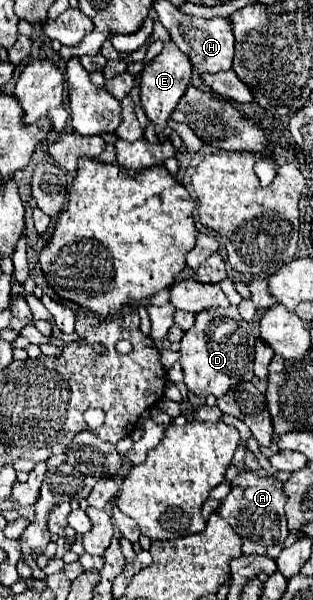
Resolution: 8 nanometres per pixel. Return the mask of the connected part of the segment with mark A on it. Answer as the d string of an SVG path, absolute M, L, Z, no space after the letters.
M245 469L247 473L239 473L237 479L233 479L233 487L231 487L231 493L221 501L221 507L217 509L217 513L221 517L225 517L225 521L239 533L239 537L243 539L243 555L265 555L265 551L271 547L271 545L281 545L289 531L287 531L287 523L285 523L285 495L283 495L283 483L279 479L275 479L273 475L269 477L259 477L255 471L249 473L249 469Z

